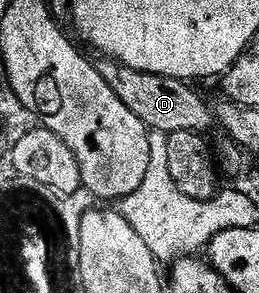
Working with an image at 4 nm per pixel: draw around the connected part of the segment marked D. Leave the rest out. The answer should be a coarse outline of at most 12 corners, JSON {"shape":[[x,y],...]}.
{"shape":[[101,57],[96,71],[149,130],[204,134],[214,110],[187,81]]}

